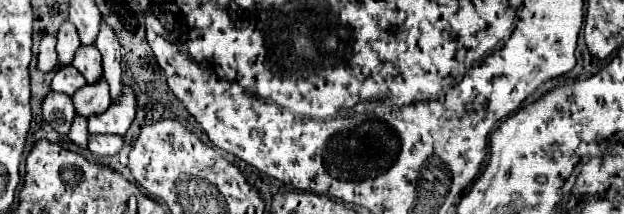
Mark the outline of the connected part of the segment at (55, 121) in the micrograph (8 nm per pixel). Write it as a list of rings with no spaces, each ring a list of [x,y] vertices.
[[[50,92],[46,96],[46,100],[42,104],[42,114],[44,114],[44,120],[62,136],[66,136],[70,132],[70,124],[76,116],[70,96],[56,94],[56,92]]]

